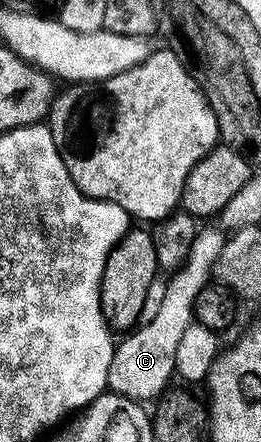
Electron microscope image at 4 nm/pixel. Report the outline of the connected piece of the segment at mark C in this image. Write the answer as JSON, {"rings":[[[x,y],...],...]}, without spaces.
{"rings":[[[205,226],[200,229],[193,240],[193,245],[190,246],[183,267],[173,272],[168,279],[165,299],[156,318],[128,333],[122,339],[124,341],[121,340],[116,345],[107,379],[107,387],[110,391],[129,397],[131,400],[148,402],[147,400],[153,397],[156,399],[165,390],[163,388],[169,378],[174,377],[178,343],[194,321],[196,298],[210,283],[214,275],[215,262],[221,254],[225,240],[226,235],[218,227]]]}

